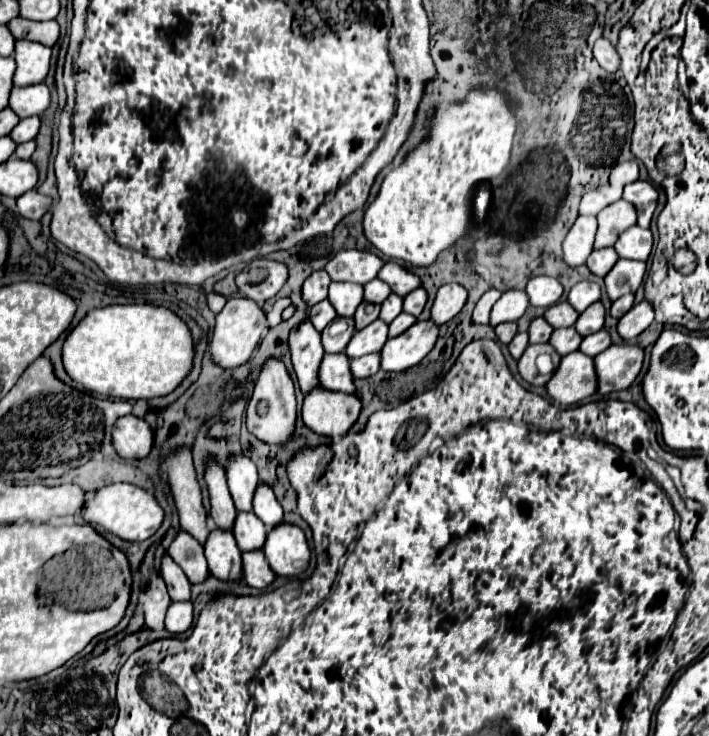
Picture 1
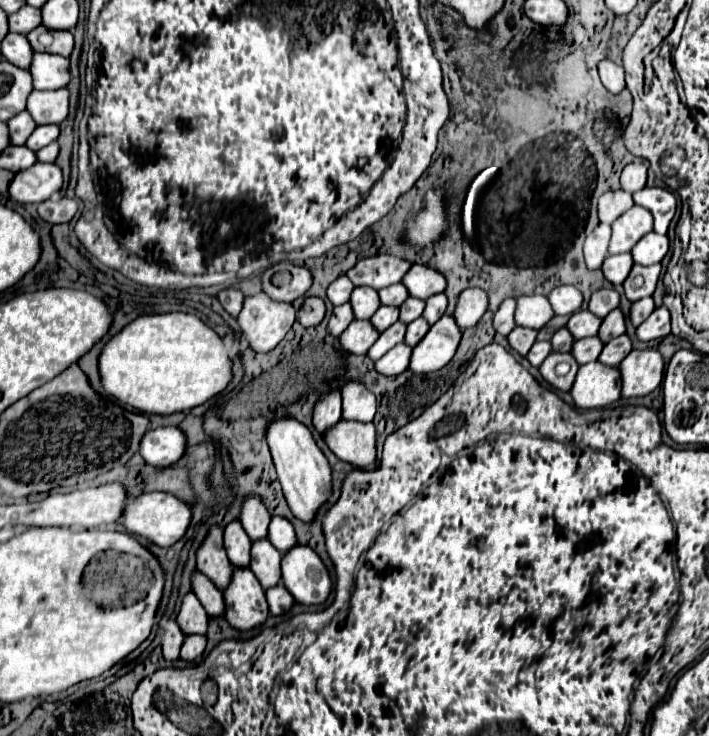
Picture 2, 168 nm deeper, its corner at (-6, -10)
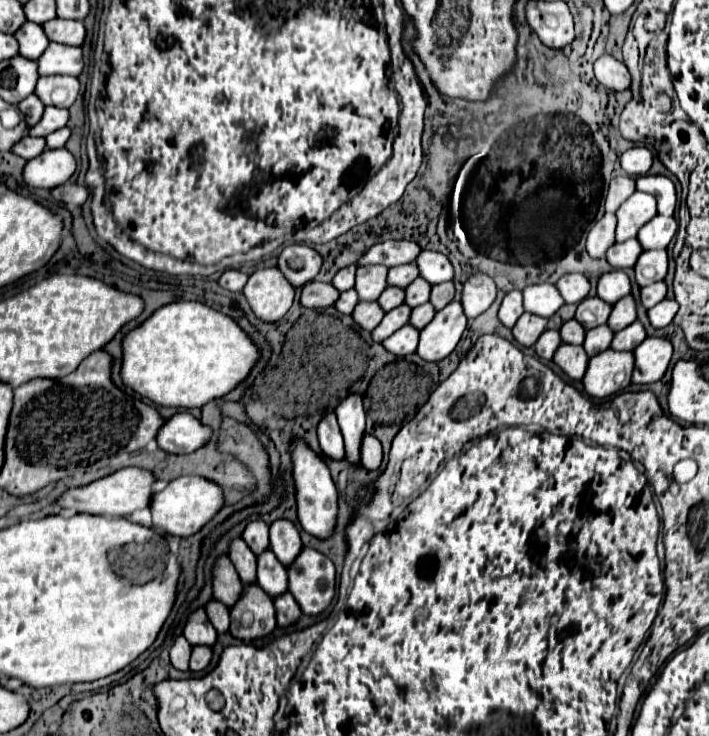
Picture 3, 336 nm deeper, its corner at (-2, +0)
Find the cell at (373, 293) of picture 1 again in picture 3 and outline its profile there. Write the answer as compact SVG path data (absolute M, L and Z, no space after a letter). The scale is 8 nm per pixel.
M414 262L402 264L402 266L396 266L396 268L390 268L390 272L388 272L388 284L390 284L390 286L406 288L406 286L412 284L418 276L420 276L420 274L418 274L418 266L416 266Z

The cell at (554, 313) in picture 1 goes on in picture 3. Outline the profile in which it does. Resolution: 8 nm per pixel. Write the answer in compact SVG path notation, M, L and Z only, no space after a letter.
M594 296L594 298L584 298L578 304L578 310L576 310L574 318L580 324L584 324L586 330L590 330L590 328L596 328L600 324L606 324L610 312L612 312L612 304L608 304L602 298Z

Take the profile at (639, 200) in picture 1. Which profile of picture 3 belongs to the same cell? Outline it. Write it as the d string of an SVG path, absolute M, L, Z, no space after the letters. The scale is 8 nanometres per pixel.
M638 176L636 188L640 192L648 192L658 200L658 214L672 216L676 208L676 188L674 182L666 176Z

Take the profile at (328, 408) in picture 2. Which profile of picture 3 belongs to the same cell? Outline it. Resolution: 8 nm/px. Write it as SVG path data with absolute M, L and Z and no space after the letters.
M330 412L318 426L318 440L322 454L332 458L332 460L342 460L344 458L344 440L340 434L340 428L336 424L334 412Z

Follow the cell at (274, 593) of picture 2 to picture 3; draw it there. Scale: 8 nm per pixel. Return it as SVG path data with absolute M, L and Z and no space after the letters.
M290 592L274 598L274 606L276 606L276 618L278 618L280 628L288 628L288 626L296 624L300 614L302 614L300 606L296 604L296 600Z

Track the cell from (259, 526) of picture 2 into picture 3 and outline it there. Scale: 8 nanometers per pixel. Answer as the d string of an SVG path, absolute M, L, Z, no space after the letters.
M262 520L252 522L252 524L244 530L244 536L242 536L242 538L246 540L246 544L250 546L250 550L252 550L256 556L270 548L270 540L268 540L268 526L266 526Z

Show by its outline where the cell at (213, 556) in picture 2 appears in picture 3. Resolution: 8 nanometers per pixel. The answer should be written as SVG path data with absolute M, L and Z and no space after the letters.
M222 556L214 568L214 598L232 608L234 602L238 602L238 596L242 596L242 590L244 584L240 582L234 564L228 556Z

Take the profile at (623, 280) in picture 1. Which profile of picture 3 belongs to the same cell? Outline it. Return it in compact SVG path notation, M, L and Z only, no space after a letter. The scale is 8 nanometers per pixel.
M666 250L642 252L634 270L636 270L636 282L640 286L648 286L650 282L664 280L668 272L668 252Z

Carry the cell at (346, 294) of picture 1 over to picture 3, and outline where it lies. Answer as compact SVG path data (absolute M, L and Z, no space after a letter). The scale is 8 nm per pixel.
M360 266L356 272L356 292L360 300L378 300L386 284L386 266Z

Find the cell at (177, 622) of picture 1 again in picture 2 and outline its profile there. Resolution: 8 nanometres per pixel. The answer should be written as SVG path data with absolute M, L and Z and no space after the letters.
M198 634L186 636L180 648L180 658L186 662L192 662L204 652L204 646L206 646L206 636L198 636Z

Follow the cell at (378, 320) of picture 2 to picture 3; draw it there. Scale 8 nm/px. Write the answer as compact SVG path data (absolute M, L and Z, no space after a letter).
M388 286L382 294L380 294L380 298L378 298L378 302L380 302L380 306L382 306L382 310L384 312L390 312L392 308L396 308L396 306L400 306L400 304L404 304L404 290L402 288L396 288L396 286Z

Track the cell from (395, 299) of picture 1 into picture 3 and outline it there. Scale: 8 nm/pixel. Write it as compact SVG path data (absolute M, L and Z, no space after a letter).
M416 278L408 288L406 288L406 304L416 308L420 304L424 304L430 298L430 290L432 286L424 280L424 278Z

